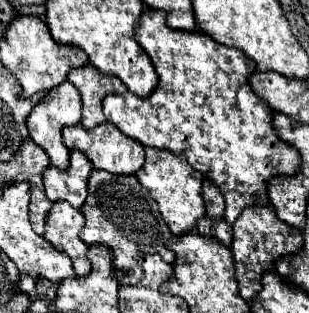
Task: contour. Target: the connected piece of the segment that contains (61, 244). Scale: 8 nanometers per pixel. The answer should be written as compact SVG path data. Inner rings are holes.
M56 202L46 218L46 234L44 238L50 240L50 244L56 250L64 250L74 266L74 272L78 276L90 274L92 266L86 258L88 244L80 240L80 232L84 226L84 218L80 210L74 210L66 202Z

